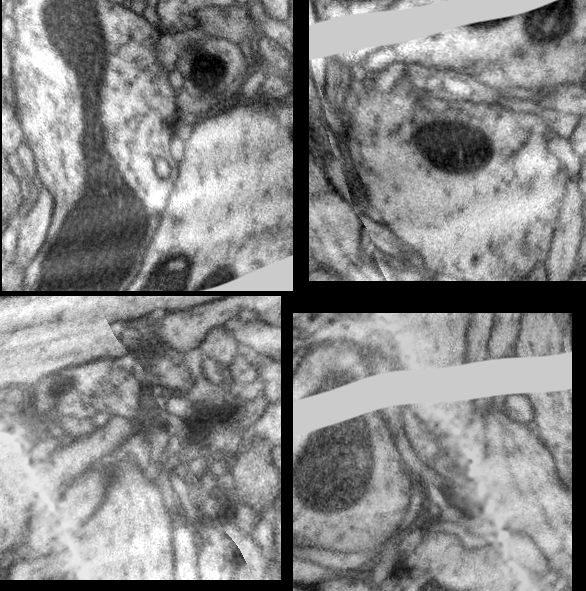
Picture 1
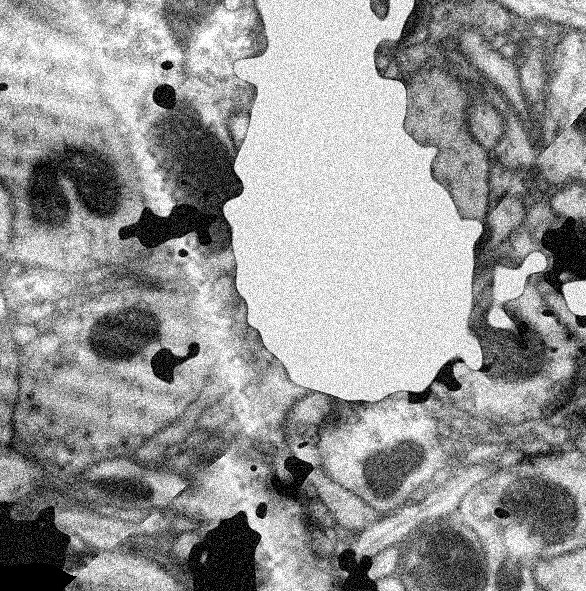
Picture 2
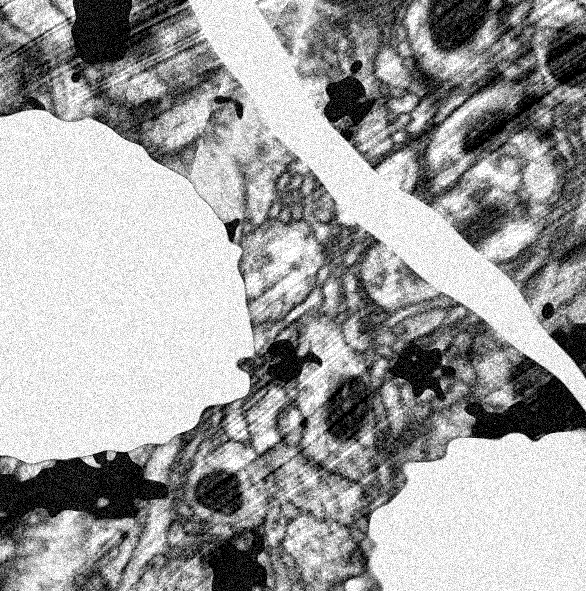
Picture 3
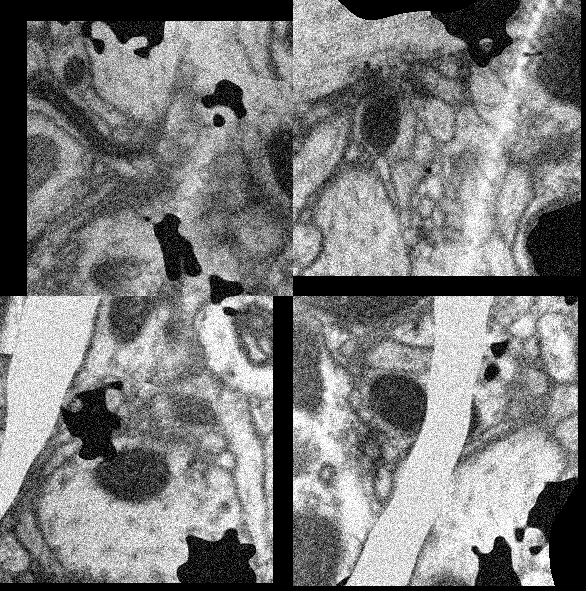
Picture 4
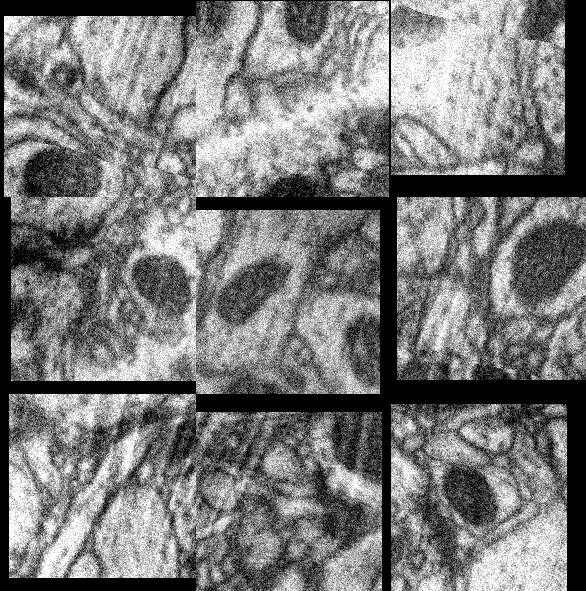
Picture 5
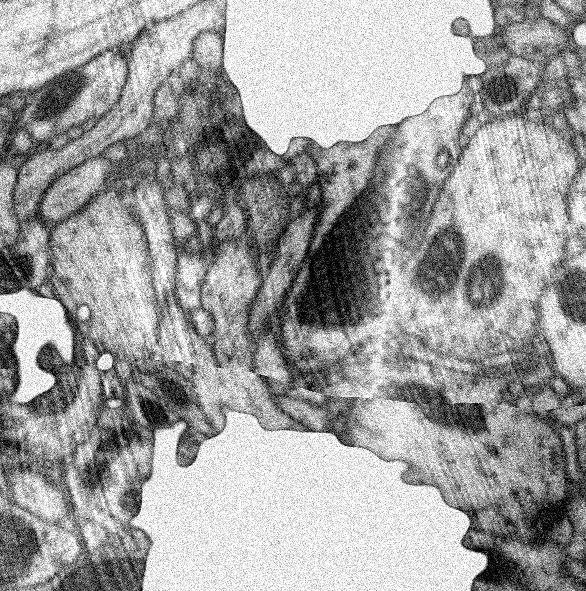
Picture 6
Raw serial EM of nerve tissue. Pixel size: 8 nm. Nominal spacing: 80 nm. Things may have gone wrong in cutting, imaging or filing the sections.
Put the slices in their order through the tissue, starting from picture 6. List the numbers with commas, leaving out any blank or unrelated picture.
6, 1, 2, 4, 5, 3

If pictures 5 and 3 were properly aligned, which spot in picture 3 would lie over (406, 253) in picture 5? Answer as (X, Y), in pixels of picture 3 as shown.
(265, 302)

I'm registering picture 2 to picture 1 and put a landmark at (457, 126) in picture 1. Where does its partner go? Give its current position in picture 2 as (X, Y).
(120, 314)

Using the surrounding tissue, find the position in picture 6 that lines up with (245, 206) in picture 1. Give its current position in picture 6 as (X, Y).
(515, 192)

